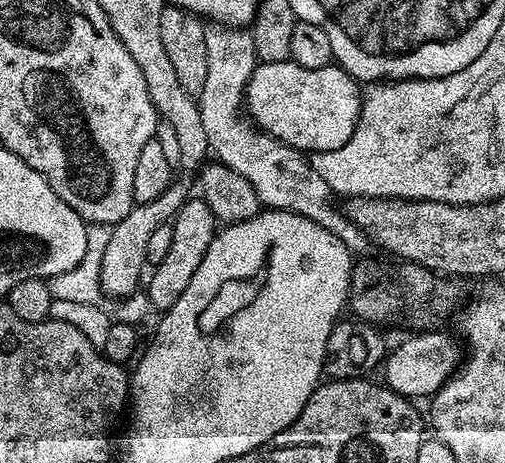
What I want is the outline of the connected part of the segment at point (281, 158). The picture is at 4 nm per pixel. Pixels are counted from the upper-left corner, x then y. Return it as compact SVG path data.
M213 23L206 28L205 38L207 39L207 51L209 54L207 55L207 83L203 83L203 91L199 94L199 108L201 114L203 115L203 131L207 131L207 139L209 140L210 150L215 154L217 152L216 160L220 162L222 165L226 165L227 167L231 167L235 171L239 171L239 175L243 175L243 179L247 179L247 183L251 183L251 187L255 187L255 195L261 200L262 206L268 207L269 209L282 209L283 211L287 211L288 213L300 213L301 216L306 217L307 219L311 219L318 225L319 227L323 227L327 231L331 231L338 237L338 239L345 245L346 250L353 251L353 249L361 249L364 245L367 245L367 238L364 233L361 232L359 227L355 227L355 223L351 223L345 218L344 212L340 208L337 209L333 206L333 193L322 177L313 170L312 164L308 160L305 161L303 158L302 150L295 149L291 145L285 145L279 138L273 137L269 133L265 132L264 129L258 127L248 116L242 115L240 117L240 113L243 113L243 106L247 101L247 90L249 87L249 81L252 79L252 75L254 71L256 71L257 66L259 64L259 58L257 52L255 51L255 47L253 46L253 34L252 32L246 31L241 27L230 27L227 25L222 25L220 23Z

